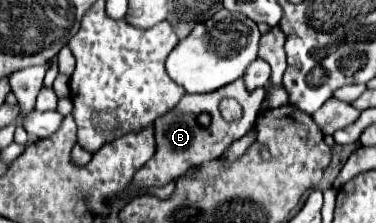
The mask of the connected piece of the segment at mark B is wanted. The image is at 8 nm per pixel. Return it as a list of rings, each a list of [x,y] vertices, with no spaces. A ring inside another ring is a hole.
[[[238,79],[238,81],[232,81],[230,85],[224,85],[222,89],[216,89],[214,93],[202,93],[202,95],[184,95],[182,101],[170,111],[170,113],[164,113],[162,117],[158,117],[158,121],[154,121],[154,139],[156,139],[156,153],[154,157],[142,167],[136,171],[136,175],[132,177],[132,183],[130,187],[126,189],[126,197],[140,197],[140,195],[146,195],[150,189],[154,187],[162,187],[170,181],[176,181],[182,173],[186,173],[190,167],[194,165],[200,165],[202,161],[210,161],[210,159],[218,159],[226,147],[244,137],[252,127],[254,127],[254,121],[260,113],[260,107],[262,107],[262,101],[264,101],[264,89],[256,89],[256,91],[248,91],[244,87],[244,81]],[[224,97],[232,97],[236,99],[242,109],[244,109],[244,117],[240,121],[224,121],[218,113],[218,103],[224,99]],[[200,113],[210,113],[212,117],[212,123],[210,127],[200,127],[196,123],[196,117]]]

